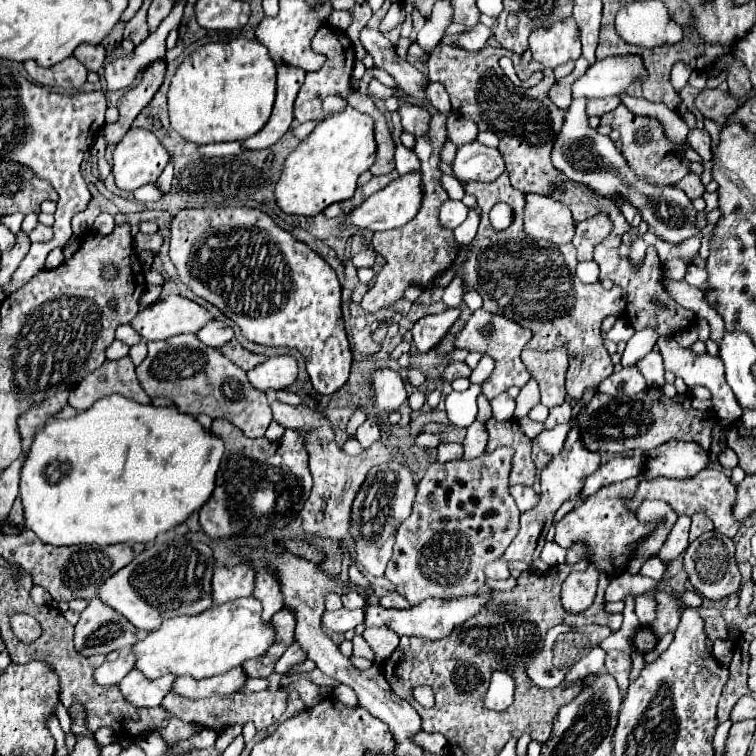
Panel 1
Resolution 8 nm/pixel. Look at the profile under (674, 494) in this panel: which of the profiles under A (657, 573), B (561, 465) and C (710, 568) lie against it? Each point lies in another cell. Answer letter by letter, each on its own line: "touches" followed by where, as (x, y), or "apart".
A: apart
B: apart
C: touches (722, 534)

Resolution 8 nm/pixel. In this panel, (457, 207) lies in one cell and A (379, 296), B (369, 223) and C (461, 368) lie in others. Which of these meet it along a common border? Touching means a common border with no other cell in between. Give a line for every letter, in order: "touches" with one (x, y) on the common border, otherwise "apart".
A: touches (440, 220)
B: apart
C: apart

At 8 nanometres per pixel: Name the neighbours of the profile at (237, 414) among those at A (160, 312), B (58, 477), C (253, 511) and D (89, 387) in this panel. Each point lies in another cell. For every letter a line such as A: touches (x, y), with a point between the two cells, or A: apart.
A: touches (172, 336)
B: touches (185, 413)
C: touches (237, 428)
D: touches (140, 384)

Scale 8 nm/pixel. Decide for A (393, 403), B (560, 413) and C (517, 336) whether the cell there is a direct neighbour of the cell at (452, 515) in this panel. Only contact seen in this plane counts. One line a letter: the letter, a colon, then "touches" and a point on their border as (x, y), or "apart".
A: apart
B: apart
C: apart

